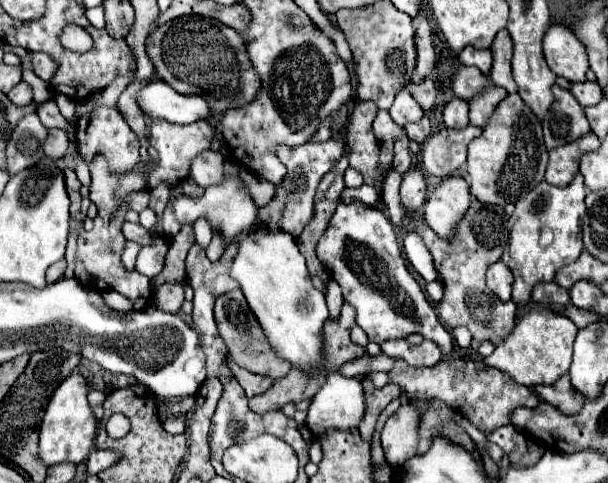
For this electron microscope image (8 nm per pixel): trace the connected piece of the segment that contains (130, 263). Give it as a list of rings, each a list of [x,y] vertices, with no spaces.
[[[125,242],[123,254],[121,254],[121,262],[125,266],[125,270],[135,270],[135,258],[137,258],[137,250],[141,250],[141,246],[137,242]]]

